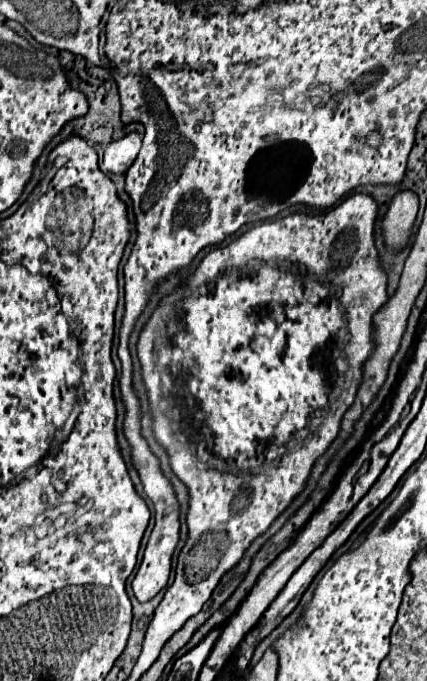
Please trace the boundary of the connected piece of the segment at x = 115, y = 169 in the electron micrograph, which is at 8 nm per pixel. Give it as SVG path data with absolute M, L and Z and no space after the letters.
M137 132L111 142L105 148L103 170L113 172L113 174L125 174L131 168L131 164L135 162L139 150L141 150L141 136Z

